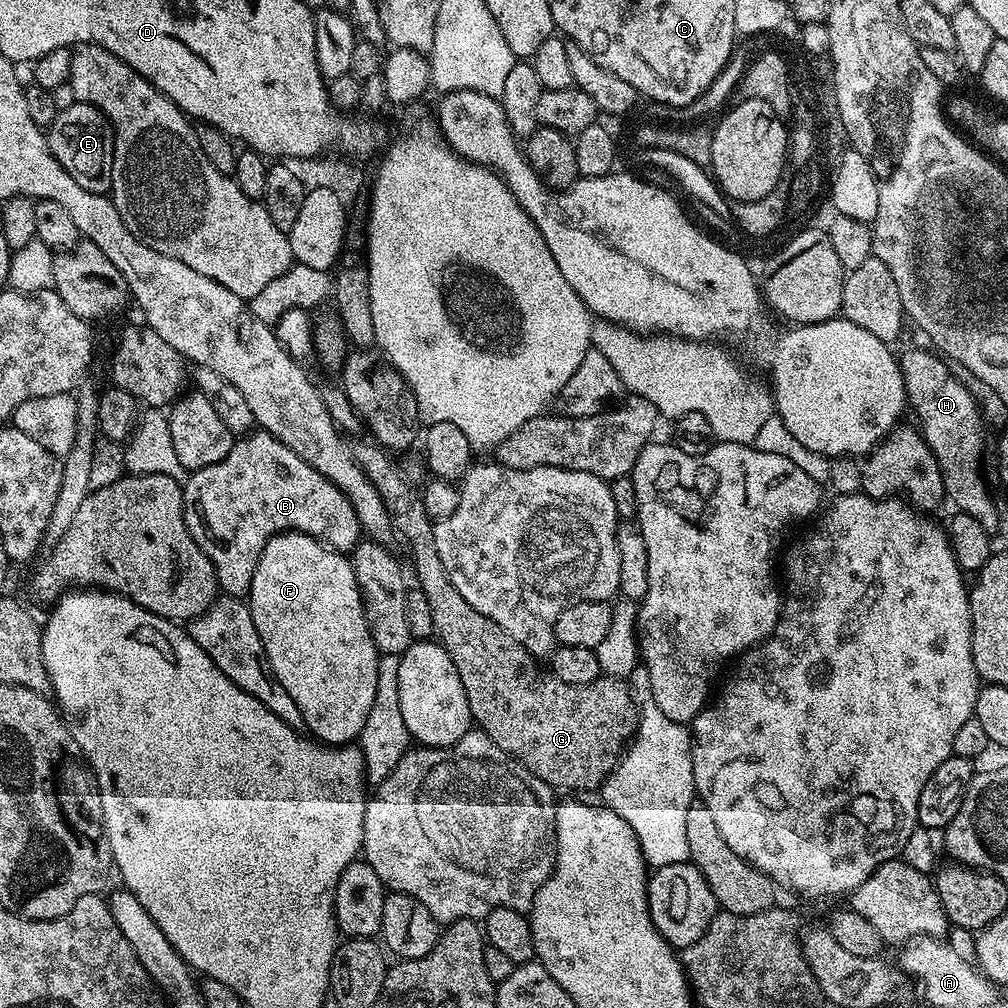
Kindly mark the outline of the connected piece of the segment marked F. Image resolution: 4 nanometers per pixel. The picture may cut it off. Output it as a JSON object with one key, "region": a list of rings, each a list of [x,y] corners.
{"region":[[[279,532],[266,542],[266,550],[262,550],[262,558],[258,558],[258,570],[254,570],[246,603],[252,611],[254,626],[258,626],[258,638],[262,638],[276,680],[282,682],[286,694],[294,698],[294,706],[302,710],[304,728],[328,746],[348,746],[359,741],[362,726],[366,726],[366,714],[370,714],[370,706],[374,706],[381,654],[370,634],[351,559],[312,536]]]}

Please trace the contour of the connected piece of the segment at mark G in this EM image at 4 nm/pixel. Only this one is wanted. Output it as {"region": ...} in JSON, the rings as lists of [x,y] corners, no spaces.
{"region":[[[375,442],[351,445],[352,456],[360,469],[366,474],[368,481],[378,490],[378,498],[388,511],[392,520],[395,535],[408,540],[408,552],[412,555],[412,568],[416,571],[415,583],[426,594],[426,602],[430,602],[430,618],[434,618],[435,639],[450,654],[454,666],[458,670],[458,678],[462,678],[462,690],[466,690],[466,702],[473,721],[478,723],[479,731],[484,732],[498,745],[503,752],[510,754],[542,782],[552,785],[553,789],[569,788],[569,793],[584,794],[599,789],[608,775],[616,769],[620,757],[624,755],[630,741],[636,735],[638,727],[638,705],[632,689],[623,679],[601,675],[599,680],[589,684],[571,684],[562,682],[551,674],[540,673],[537,657],[531,656],[521,644],[502,626],[490,622],[486,614],[478,614],[454,590],[454,582],[446,574],[442,566],[442,558],[438,558],[438,550],[434,546],[433,520],[426,514],[426,506],[422,506],[421,489],[411,488],[400,477],[396,469],[393,453],[383,449]]]}

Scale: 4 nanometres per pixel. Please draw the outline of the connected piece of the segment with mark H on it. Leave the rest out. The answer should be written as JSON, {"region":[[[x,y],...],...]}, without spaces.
{"region":[[[908,348],[904,353],[899,353],[904,389],[908,394],[907,407],[911,411],[913,408],[920,419],[919,431],[938,462],[944,495],[950,504],[952,500],[951,507],[970,514],[970,518],[982,522],[989,534],[996,534],[1000,528],[1000,512],[996,509],[995,498],[988,493],[984,468],[980,465],[984,460],[984,428],[986,429],[980,405],[972,391],[964,385],[963,379],[948,369],[949,361],[935,351],[932,352],[927,352],[924,348]]]}

